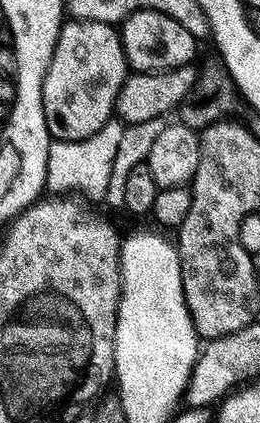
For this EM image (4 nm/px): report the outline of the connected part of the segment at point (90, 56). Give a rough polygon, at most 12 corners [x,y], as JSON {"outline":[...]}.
{"outline":[[66,22],[42,79],[46,129],[83,140],[128,75],[119,29]]}

